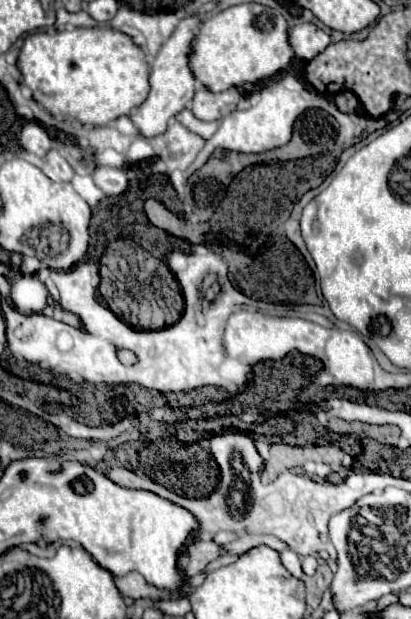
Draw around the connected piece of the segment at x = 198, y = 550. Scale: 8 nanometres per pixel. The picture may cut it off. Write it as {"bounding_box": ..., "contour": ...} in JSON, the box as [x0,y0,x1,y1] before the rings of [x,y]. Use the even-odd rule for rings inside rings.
{"bounding_box":[187,541,225,577],"contour":[[[195,541],[195,543],[189,545],[187,555],[189,555],[187,575],[193,577],[199,571],[203,571],[211,561],[223,557],[225,555],[225,549],[223,549],[223,545],[219,545],[215,541]]]}

